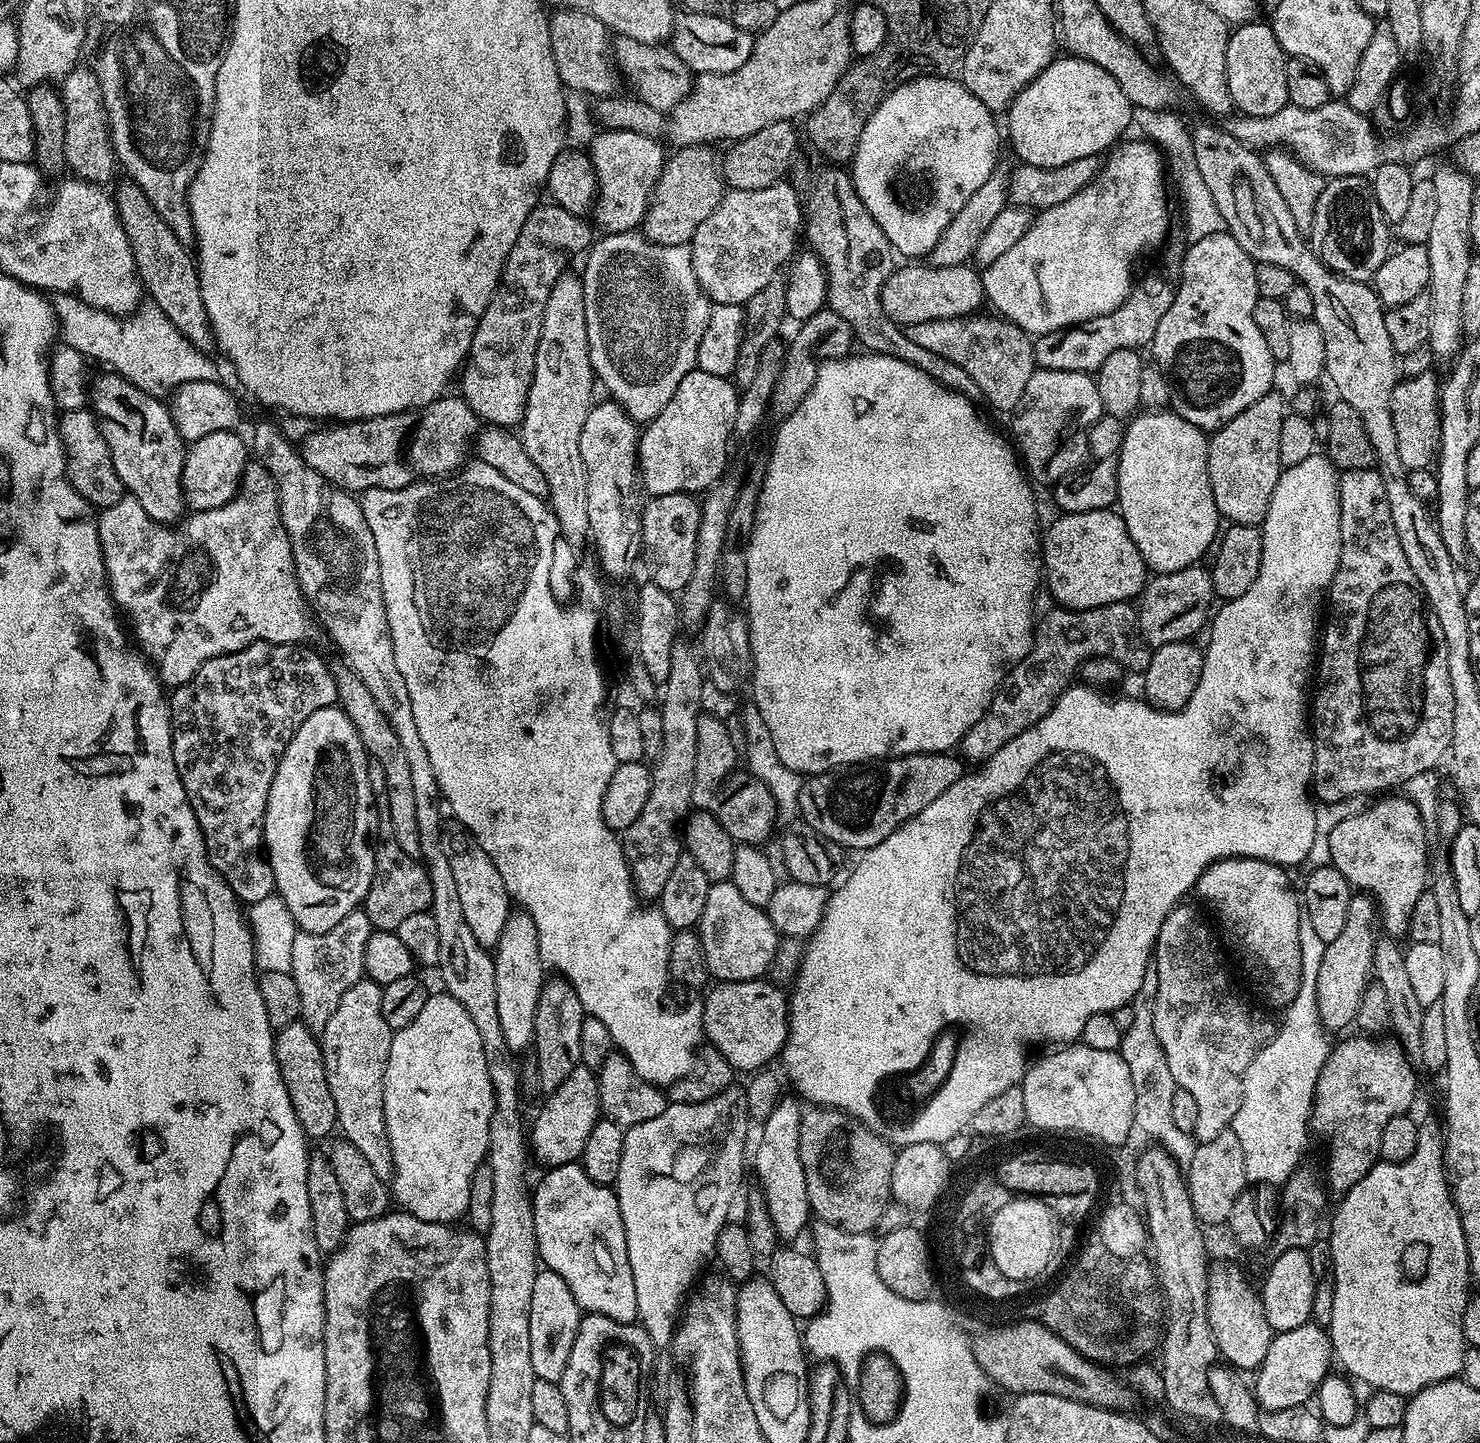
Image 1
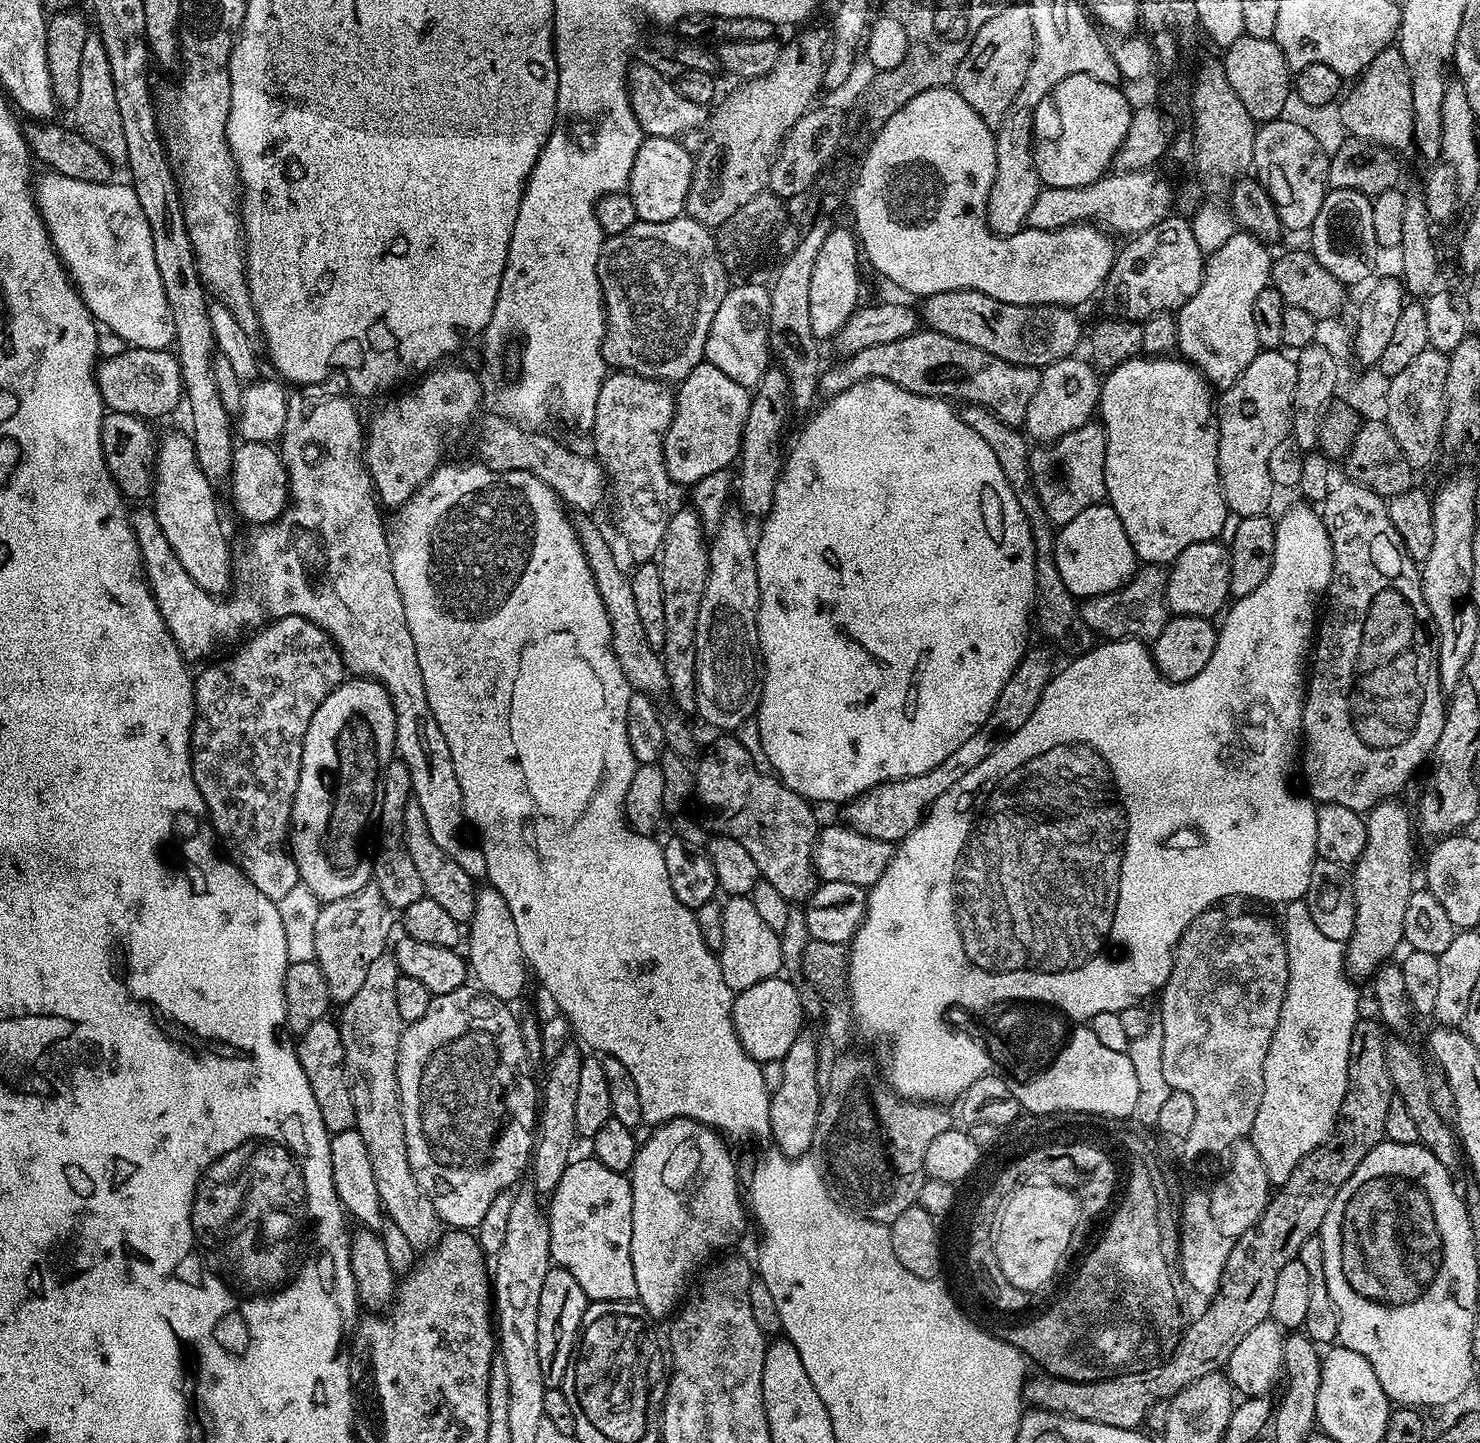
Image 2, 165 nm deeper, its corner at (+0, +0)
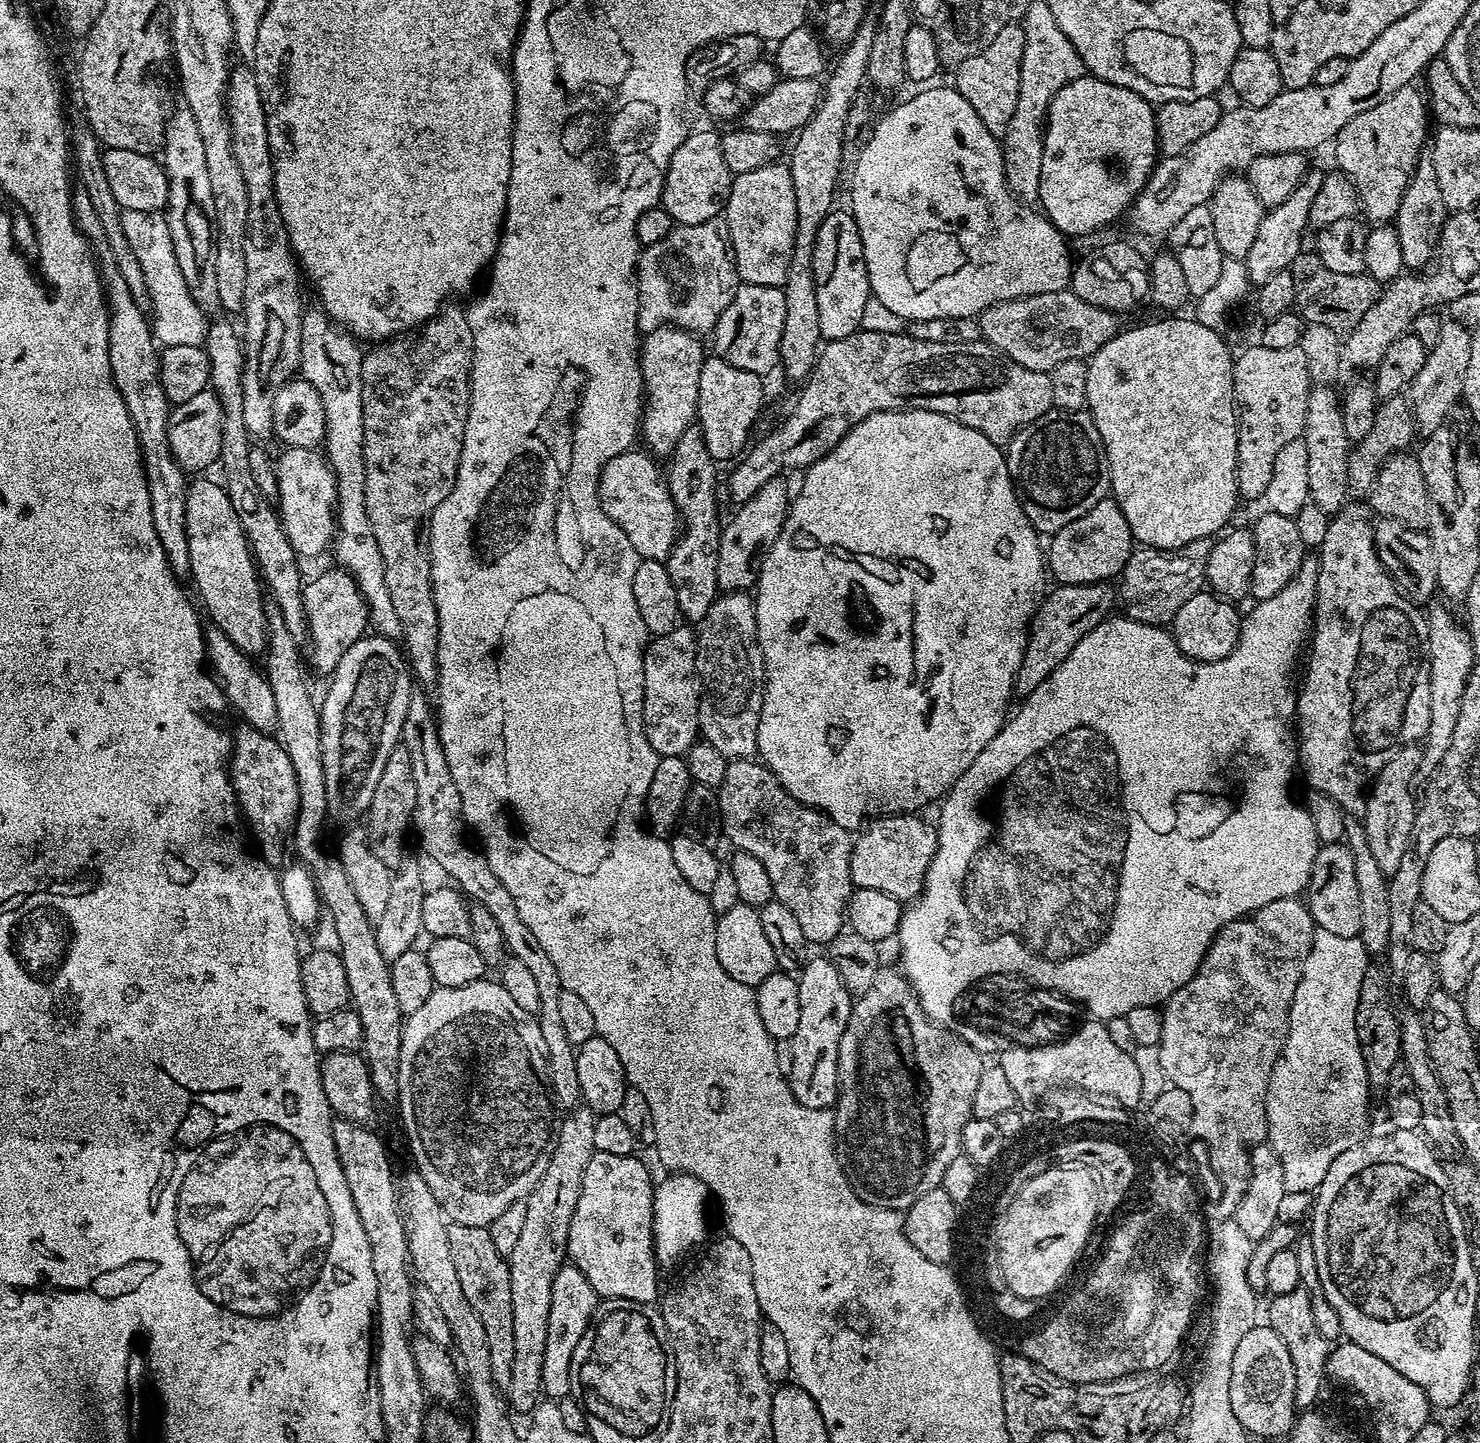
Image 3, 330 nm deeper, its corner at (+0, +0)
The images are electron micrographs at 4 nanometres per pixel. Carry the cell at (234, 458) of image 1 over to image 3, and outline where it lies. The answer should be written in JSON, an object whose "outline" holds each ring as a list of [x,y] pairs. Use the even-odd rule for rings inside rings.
{"outline":[[[284,448],[281,456],[275,457],[274,465],[277,476],[277,496],[275,503],[278,507],[280,525],[284,528],[290,546],[294,546],[297,557],[320,556],[329,551],[334,540],[334,513],[336,511],[336,477],[323,455],[315,448]]]}

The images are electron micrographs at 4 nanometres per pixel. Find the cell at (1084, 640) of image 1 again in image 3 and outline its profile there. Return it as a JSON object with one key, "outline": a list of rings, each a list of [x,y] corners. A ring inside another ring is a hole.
{"outline":[[[1195,540],[1181,548],[1137,547],[1118,580],[1118,608],[1125,616],[1143,624],[1171,625],[1182,605],[1205,587],[1206,562],[1213,541]]]}

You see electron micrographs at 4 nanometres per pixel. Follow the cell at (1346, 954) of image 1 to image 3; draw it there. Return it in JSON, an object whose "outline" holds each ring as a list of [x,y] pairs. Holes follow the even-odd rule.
{"outline":[[[1419,743],[1408,744],[1382,770],[1378,770],[1367,789],[1366,810],[1362,817],[1366,830],[1366,842],[1370,846],[1370,854],[1374,854],[1378,866],[1382,866],[1385,876],[1389,877],[1398,870],[1402,863],[1402,854],[1406,854],[1406,846],[1410,842],[1410,834],[1414,830],[1414,818],[1418,807],[1417,797],[1412,797],[1412,784],[1417,783],[1416,771],[1422,762],[1423,747]]]}

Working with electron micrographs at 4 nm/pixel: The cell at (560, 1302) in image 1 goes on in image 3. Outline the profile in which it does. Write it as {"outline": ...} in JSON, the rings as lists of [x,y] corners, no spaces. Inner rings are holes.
{"outline":[[[565,1263],[563,1268],[554,1274],[554,1286],[550,1290],[550,1318],[546,1326],[546,1354],[542,1358],[542,1392],[547,1399],[560,1401],[571,1393],[570,1358],[582,1334],[586,1334],[588,1324],[596,1313],[598,1297],[594,1286],[586,1282],[586,1274],[575,1268],[572,1263]]]}

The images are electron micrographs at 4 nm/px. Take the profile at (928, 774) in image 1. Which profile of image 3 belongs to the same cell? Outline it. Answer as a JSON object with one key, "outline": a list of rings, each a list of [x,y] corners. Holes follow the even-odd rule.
{"outline":[[[1108,582],[1102,584],[1061,584],[1053,589],[1053,592],[1051,589],[1036,607],[1036,613],[1032,616],[1032,624],[1028,628],[1026,650],[1022,654],[1022,666],[1018,666],[1014,689],[1015,695],[1020,698],[1030,695],[1038,686],[1042,686],[1042,682],[1046,682],[1046,678],[1050,678],[1052,671],[1062,662],[1066,662],[1066,654],[1070,654],[1070,650],[1074,650],[1074,646],[1078,646],[1078,642],[1082,638],[1086,638],[1086,634],[1090,634],[1090,630],[1094,630],[1094,626],[1098,626],[1113,615],[1118,604],[1117,589]]]}

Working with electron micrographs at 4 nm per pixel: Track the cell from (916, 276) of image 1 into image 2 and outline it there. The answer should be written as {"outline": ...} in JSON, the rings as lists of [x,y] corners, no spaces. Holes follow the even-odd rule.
{"outline":[[[969,288],[925,296],[922,304],[922,320],[931,331],[978,346],[978,350],[986,350],[986,354],[994,354],[1023,368],[1042,370],[1048,364],[1069,359],[1080,344],[1080,320],[1072,308],[1060,304],[998,302]]]}

